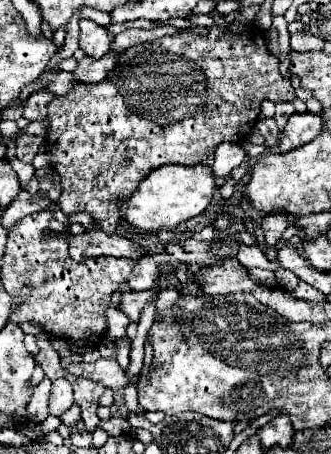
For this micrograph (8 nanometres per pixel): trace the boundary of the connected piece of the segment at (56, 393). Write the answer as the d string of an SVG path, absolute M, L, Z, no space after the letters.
M57 379L51 385L51 395L49 395L49 413L59 417L73 405L73 389L67 379Z

